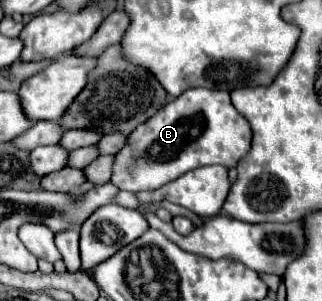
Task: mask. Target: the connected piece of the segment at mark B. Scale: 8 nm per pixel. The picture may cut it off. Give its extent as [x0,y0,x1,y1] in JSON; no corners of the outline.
[110,88,252,192]

